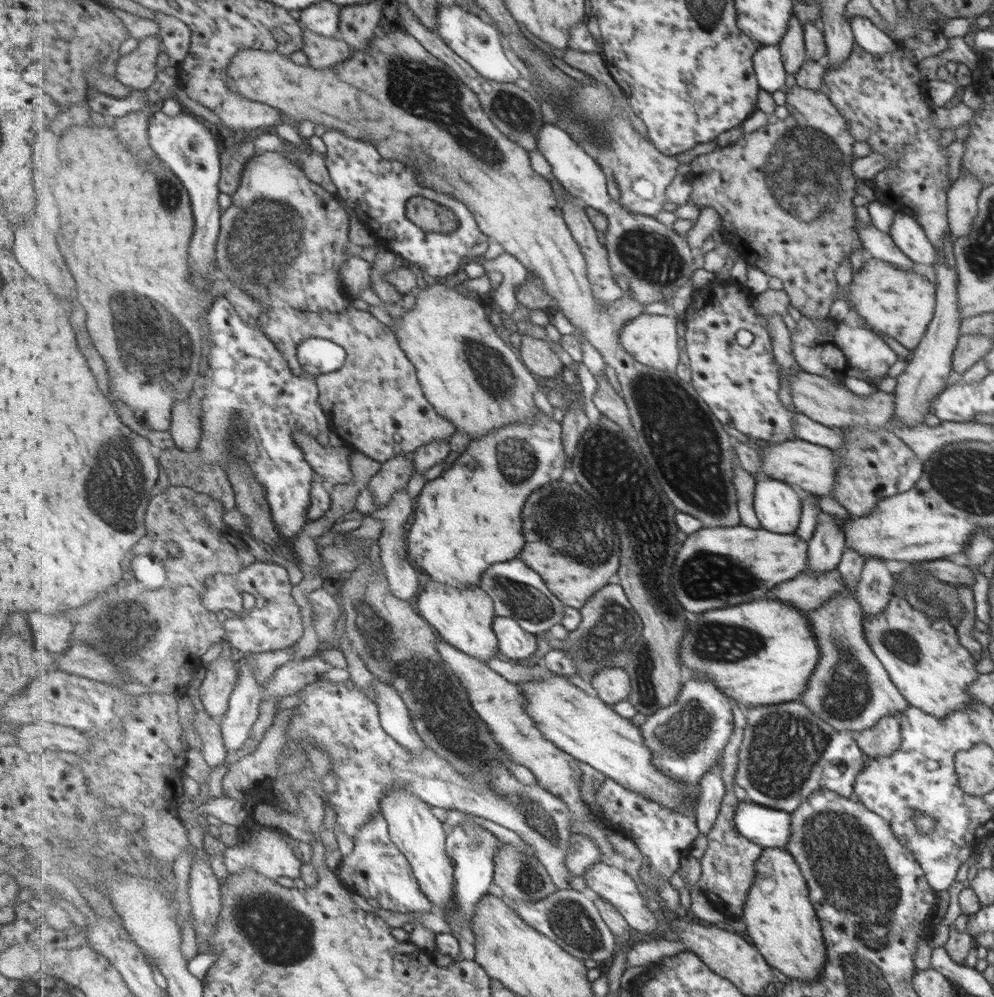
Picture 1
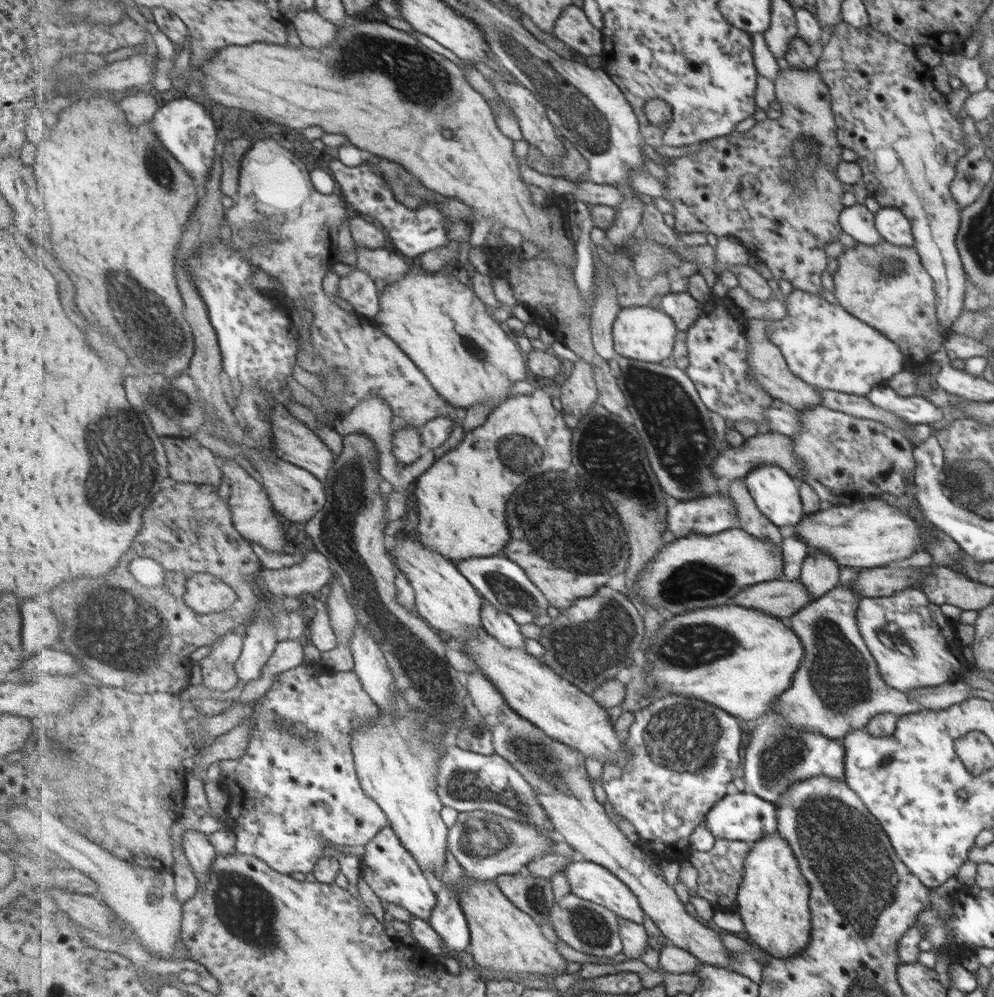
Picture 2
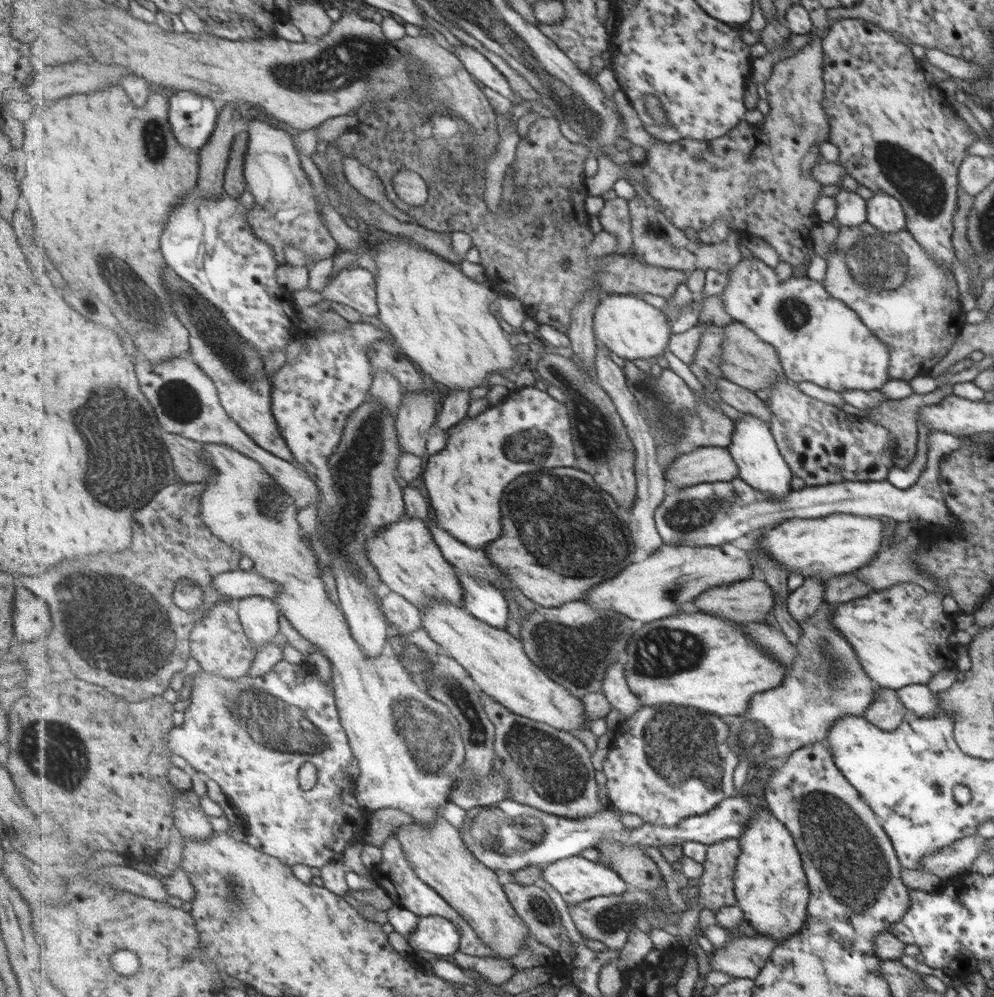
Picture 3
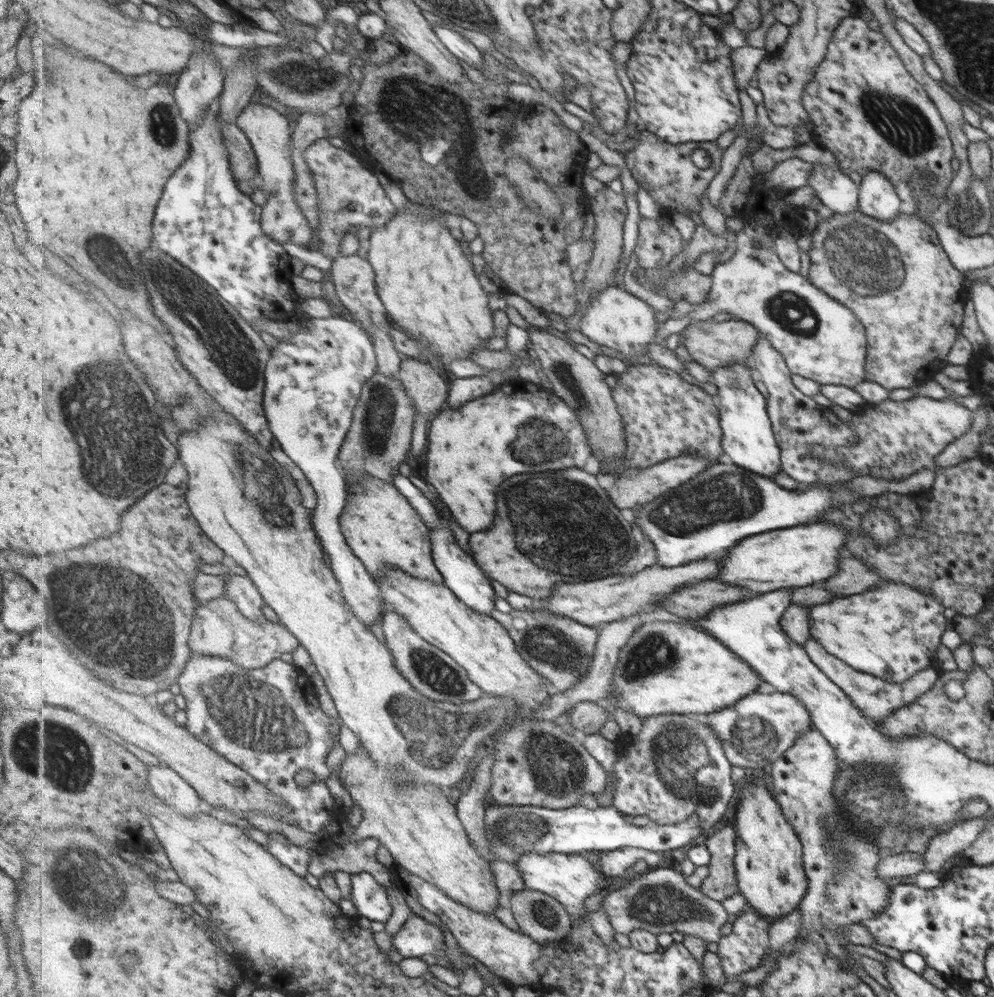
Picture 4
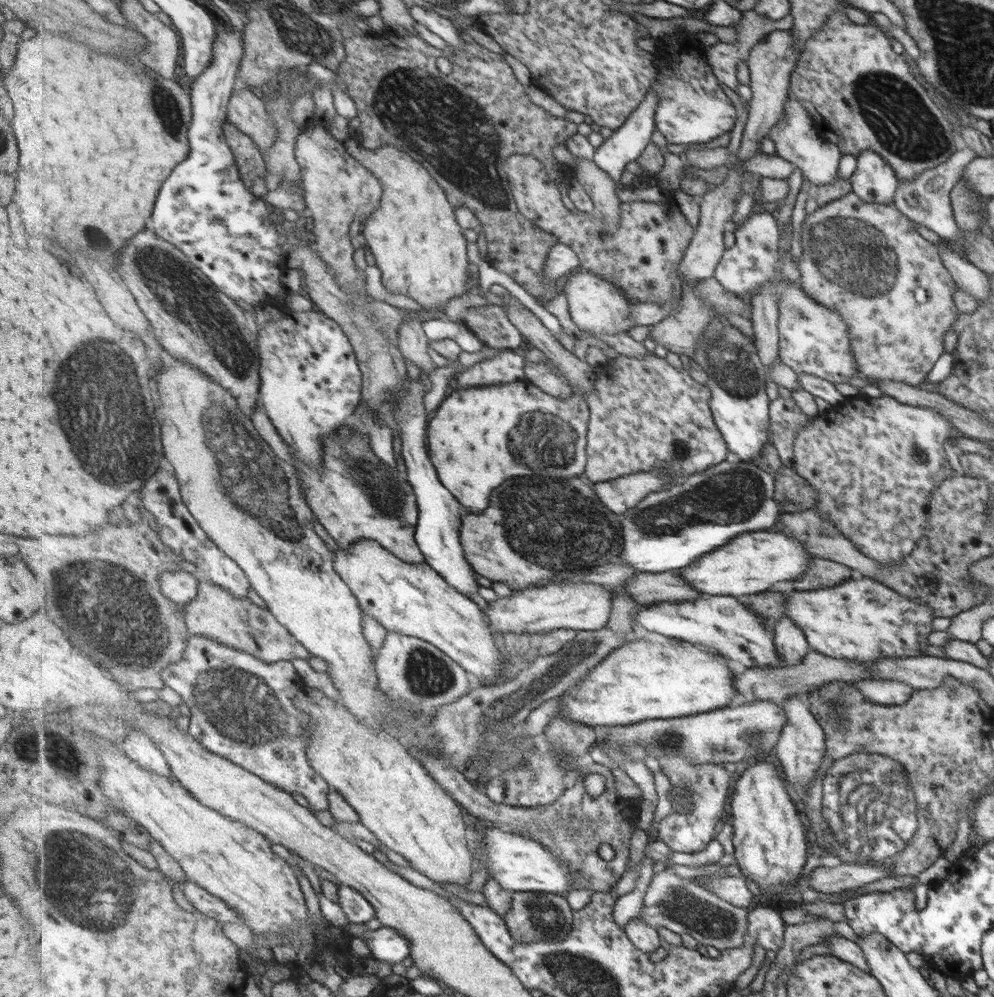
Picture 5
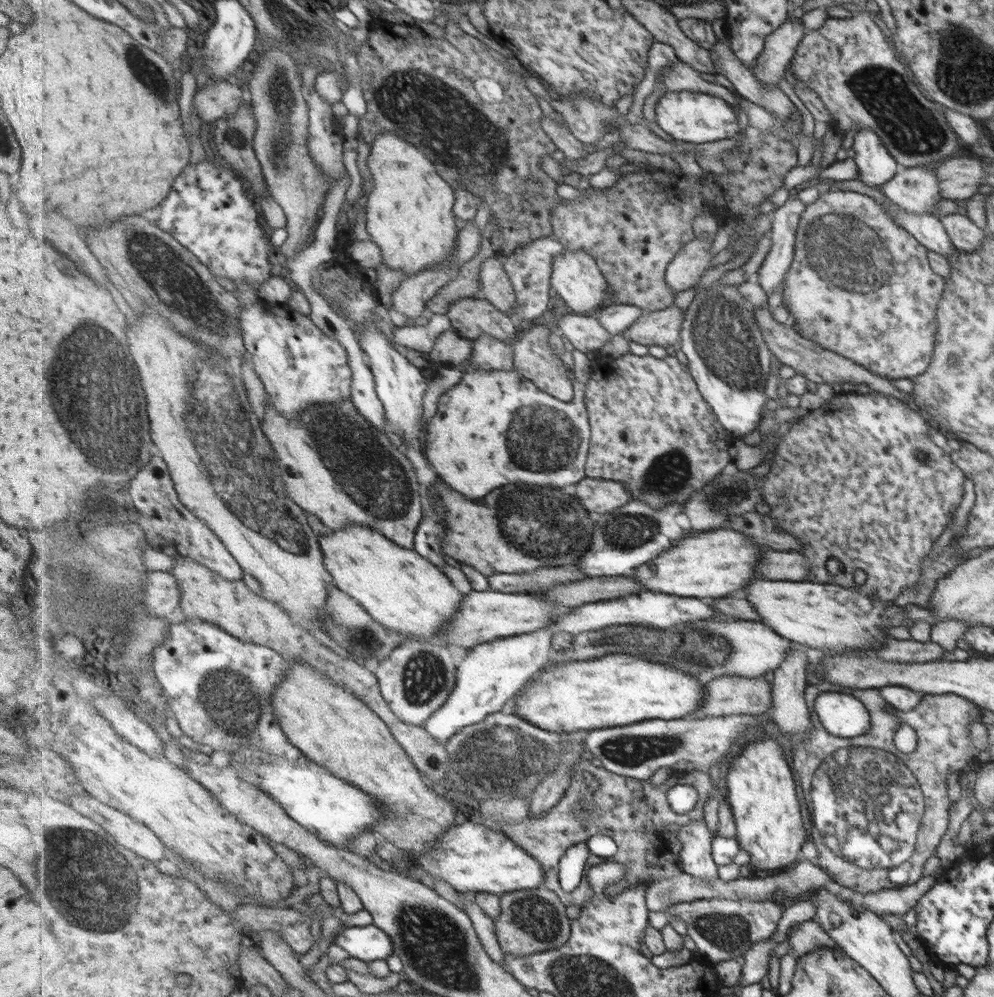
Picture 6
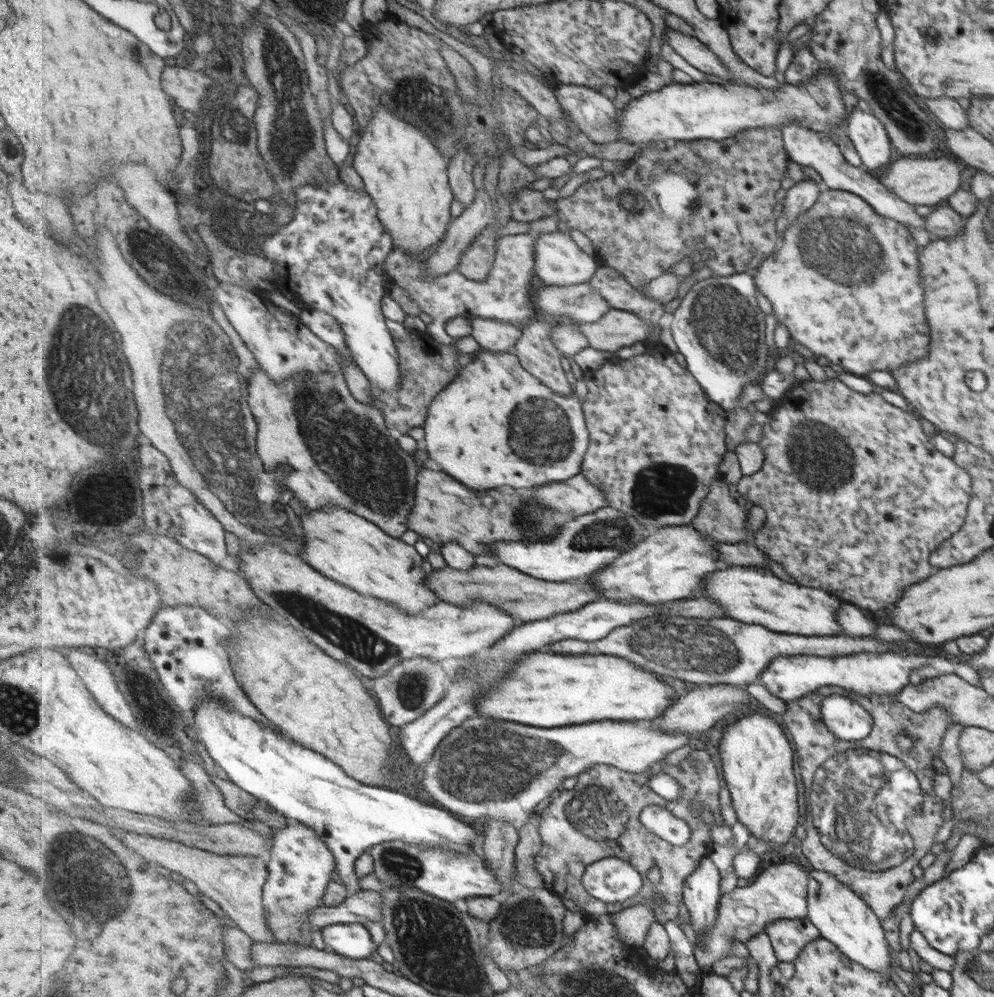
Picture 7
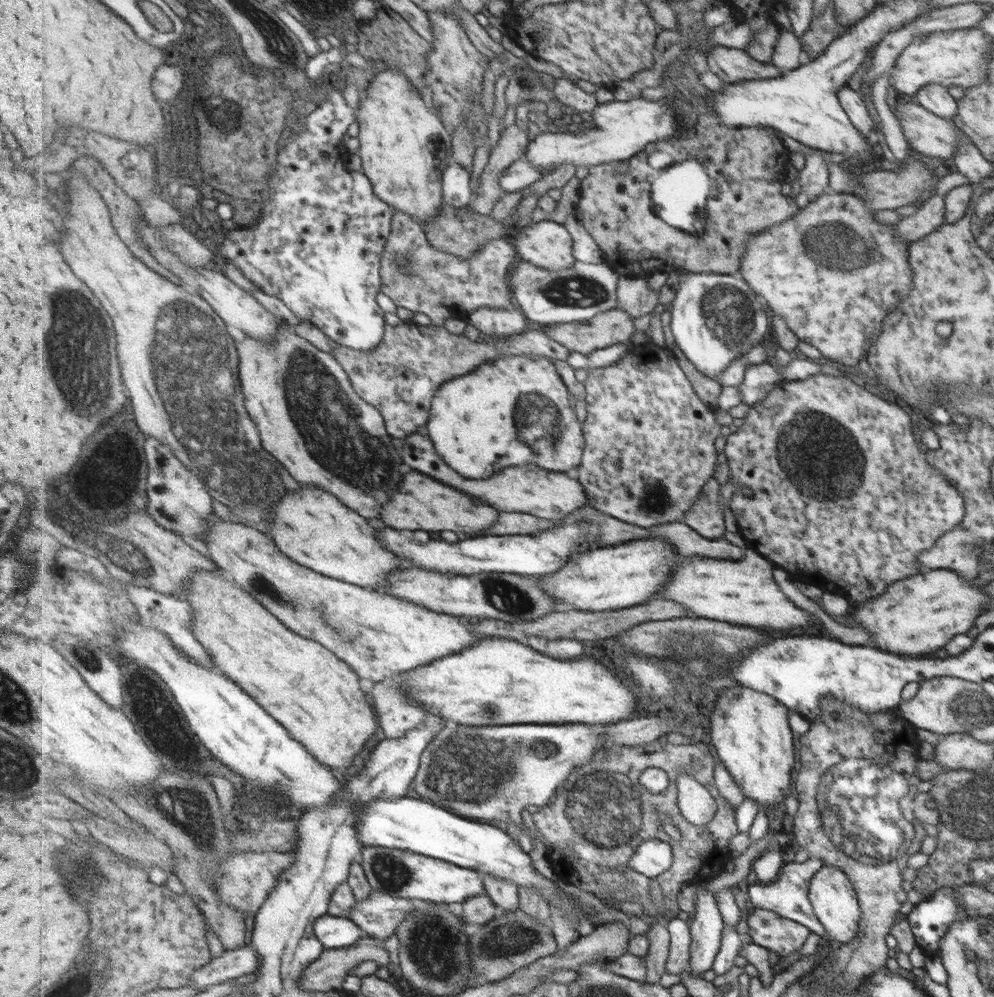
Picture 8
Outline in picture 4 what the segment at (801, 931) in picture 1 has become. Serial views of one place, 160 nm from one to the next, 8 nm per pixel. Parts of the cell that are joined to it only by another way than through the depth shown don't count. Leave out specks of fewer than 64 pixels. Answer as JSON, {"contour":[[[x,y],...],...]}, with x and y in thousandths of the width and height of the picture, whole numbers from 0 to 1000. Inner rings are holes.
{"contour":[[[768,782],[745,785],[734,821],[739,836],[737,869],[742,895],[749,903],[751,912],[780,924],[802,913],[810,897],[810,877],[806,871],[804,840],[770,788]]]}

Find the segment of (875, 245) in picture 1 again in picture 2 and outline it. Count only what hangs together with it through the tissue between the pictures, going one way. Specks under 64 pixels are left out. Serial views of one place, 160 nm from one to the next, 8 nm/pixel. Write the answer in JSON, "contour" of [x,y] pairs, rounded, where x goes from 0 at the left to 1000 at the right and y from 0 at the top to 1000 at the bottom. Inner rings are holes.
{"contour":[[[859,204],[846,213],[845,227],[862,244],[881,246],[886,239],[880,231],[879,215],[870,206]]]}

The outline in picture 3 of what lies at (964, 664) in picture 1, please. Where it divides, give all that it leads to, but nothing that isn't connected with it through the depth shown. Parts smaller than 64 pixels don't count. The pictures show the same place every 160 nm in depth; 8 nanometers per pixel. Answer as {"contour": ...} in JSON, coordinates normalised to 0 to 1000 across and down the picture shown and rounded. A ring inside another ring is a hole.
{"contour":[[[906,585],[886,593],[878,593],[874,598],[841,606],[838,615],[838,628],[845,632],[846,639],[860,651],[869,673],[882,687],[885,687],[886,691],[901,694],[912,687],[933,687],[939,677],[953,670],[959,670],[961,651],[953,640],[962,633],[960,618],[949,616],[947,598],[941,598],[926,587]]]}

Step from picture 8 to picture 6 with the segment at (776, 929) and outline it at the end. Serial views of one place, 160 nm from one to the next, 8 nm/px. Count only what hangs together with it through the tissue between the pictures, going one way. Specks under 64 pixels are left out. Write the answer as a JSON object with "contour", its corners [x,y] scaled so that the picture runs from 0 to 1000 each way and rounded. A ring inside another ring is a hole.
{"contour":[[[816,922],[797,928],[791,939],[796,957],[800,960],[826,950],[843,951],[837,940]]]}

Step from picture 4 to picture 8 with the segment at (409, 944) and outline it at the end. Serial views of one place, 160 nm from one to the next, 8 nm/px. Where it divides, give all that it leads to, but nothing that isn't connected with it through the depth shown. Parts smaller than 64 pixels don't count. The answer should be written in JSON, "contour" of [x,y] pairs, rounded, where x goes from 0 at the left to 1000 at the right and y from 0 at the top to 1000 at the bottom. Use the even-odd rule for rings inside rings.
{"contour":[[[322,919],[316,927],[318,940],[330,952],[358,949],[369,938],[366,932],[351,920]]]}

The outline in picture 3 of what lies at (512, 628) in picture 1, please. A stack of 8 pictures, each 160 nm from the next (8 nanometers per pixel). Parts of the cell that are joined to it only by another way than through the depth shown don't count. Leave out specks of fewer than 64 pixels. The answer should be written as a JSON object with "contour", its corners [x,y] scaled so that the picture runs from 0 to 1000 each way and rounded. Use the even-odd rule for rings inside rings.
{"contour":[[[460,573],[460,577],[468,592],[468,610],[492,628],[509,632],[514,619],[508,595],[472,576]]]}

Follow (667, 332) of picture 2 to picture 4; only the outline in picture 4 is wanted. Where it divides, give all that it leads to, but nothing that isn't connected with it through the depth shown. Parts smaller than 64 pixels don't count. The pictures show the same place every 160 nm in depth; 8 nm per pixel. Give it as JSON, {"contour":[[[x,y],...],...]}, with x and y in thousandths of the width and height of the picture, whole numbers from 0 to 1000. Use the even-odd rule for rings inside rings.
{"contour":[[[620,287],[604,291],[586,314],[572,319],[576,330],[584,331],[595,342],[624,353],[630,359],[652,355],[653,346],[660,343],[660,335],[665,326],[661,326],[661,317],[651,303],[641,299],[632,292]]]}

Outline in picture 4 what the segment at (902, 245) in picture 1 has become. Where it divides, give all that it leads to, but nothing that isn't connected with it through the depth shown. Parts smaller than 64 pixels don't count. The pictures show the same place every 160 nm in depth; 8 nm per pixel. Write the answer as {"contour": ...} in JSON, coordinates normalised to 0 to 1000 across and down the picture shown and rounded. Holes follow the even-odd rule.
{"contour":[[[885,173],[868,174],[863,185],[863,211],[878,221],[896,223],[904,211],[904,199],[896,182]]]}

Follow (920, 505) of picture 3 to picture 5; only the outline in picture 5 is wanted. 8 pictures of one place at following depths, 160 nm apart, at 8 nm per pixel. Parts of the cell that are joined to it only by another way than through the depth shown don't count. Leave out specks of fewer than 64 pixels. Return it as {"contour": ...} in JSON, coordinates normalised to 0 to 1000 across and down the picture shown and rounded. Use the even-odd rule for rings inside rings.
{"contour":[[[728,463],[701,473],[689,482],[652,495],[639,510],[633,511],[626,518],[626,550],[624,560],[619,564],[631,565],[643,575],[681,574],[697,568],[713,554],[728,548],[741,537],[754,533],[768,533],[776,530],[778,525],[789,516],[779,503],[779,485],[777,478],[758,466],[757,463]]]}

